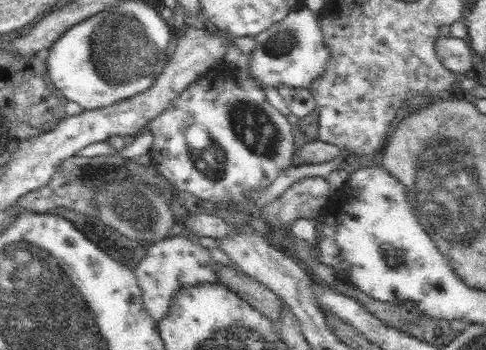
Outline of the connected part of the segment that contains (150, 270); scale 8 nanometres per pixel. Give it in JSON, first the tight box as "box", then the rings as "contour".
{"box":[134,230,219,325],"contour":[[[175,230],[168,238],[158,239],[150,246],[148,254],[134,268],[134,274],[142,291],[145,309],[150,313],[156,325],[168,314],[170,300],[176,296],[180,288],[196,286],[204,282],[219,282],[218,275],[211,266],[212,262],[210,250],[204,248],[198,240],[188,239],[187,234],[180,230]]]}

